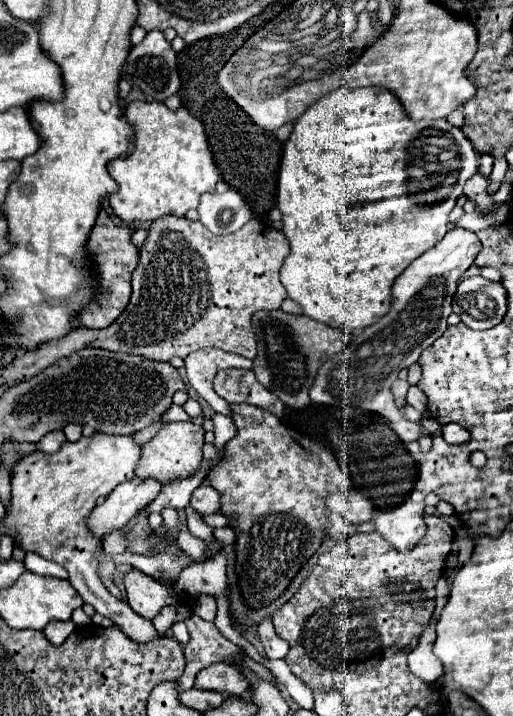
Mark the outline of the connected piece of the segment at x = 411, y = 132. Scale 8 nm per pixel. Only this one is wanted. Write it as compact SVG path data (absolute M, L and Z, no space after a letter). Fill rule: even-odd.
M338 87L336 91L324 95L322 99L318 99L316 103L312 103L294 123L294 129L288 137L288 141L284 143L284 155L282 155L282 165L280 165L277 183L276 205L282 211L282 231L290 241L290 255L286 257L282 269L280 269L280 281L284 285L284 289L288 291L288 297L298 303L302 307L302 313L322 321L326 325L338 327L346 333L352 333L356 329L364 329L368 325L372 325L376 319L380 319L386 311L388 305L392 301L392 283L394 279L414 261L418 259L422 253L426 253L428 249L432 249L448 231L448 215L456 205L458 195L462 195L462 187L468 181L468 177L472 177L476 173L478 163L470 163L474 159L474 147L470 147L470 141L460 133L460 129L452 127L446 119L436 119L436 121L414 121L410 115L406 115L402 103L398 103L398 97L392 95L392 91L384 89L384 87L362 87L362 89L346 89L346 87ZM424 127L436 127L436 131L444 131L454 135L454 141L460 143L460 179L456 179L454 173L454 185L436 185L436 179L430 181L430 175L442 175L442 171L436 171L436 165L430 163L430 167L418 167L418 155L416 149L412 147L412 139L416 139L416 135L420 135L420 131L424 131ZM444 189L448 189L446 199L442 199Z

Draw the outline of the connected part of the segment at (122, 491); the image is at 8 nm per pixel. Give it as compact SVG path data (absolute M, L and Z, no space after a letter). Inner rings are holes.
M134 477L126 483L120 483L102 505L94 507L88 523L96 537L104 537L110 531L124 527L138 511L152 503L162 491L162 483L156 479Z

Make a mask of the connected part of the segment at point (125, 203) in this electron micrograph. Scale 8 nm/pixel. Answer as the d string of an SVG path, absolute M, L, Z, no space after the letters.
M132 101L126 107L126 119L134 129L134 151L126 157L114 159L108 163L108 173L118 183L118 191L108 195L110 207L114 213L126 221L154 221L162 215L184 215L188 209L196 209L200 203L200 195L206 191L214 191L220 181L220 171L214 163L214 155L206 141L206 131L200 119L196 119L186 107L176 111L168 109L164 103L148 103L148 101Z

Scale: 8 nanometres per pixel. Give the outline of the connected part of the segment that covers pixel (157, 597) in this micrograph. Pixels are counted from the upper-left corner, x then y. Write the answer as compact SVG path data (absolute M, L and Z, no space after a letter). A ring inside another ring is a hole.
M130 569L124 575L126 587L126 603L142 617L152 619L164 605L172 605L178 601L174 587L162 585L140 569Z

